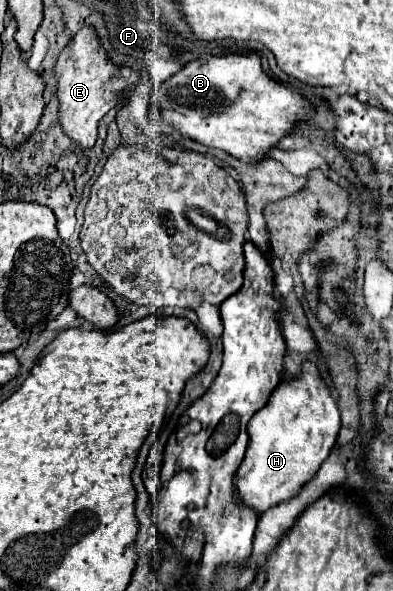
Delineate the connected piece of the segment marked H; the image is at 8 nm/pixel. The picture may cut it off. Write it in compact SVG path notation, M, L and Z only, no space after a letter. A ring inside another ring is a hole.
M303 360L299 374L285 374L275 392L271 394L265 408L261 408L249 422L249 446L245 460L241 462L241 468L235 478L235 488L239 492L239 498L251 508L257 510L257 514L265 512L269 506L287 500L297 494L297 490L313 478L313 474L319 470L319 466L327 460L329 452L333 450L337 436L341 430L341 412L337 406L337 400L333 398L327 382L323 380L317 364L313 360Z

